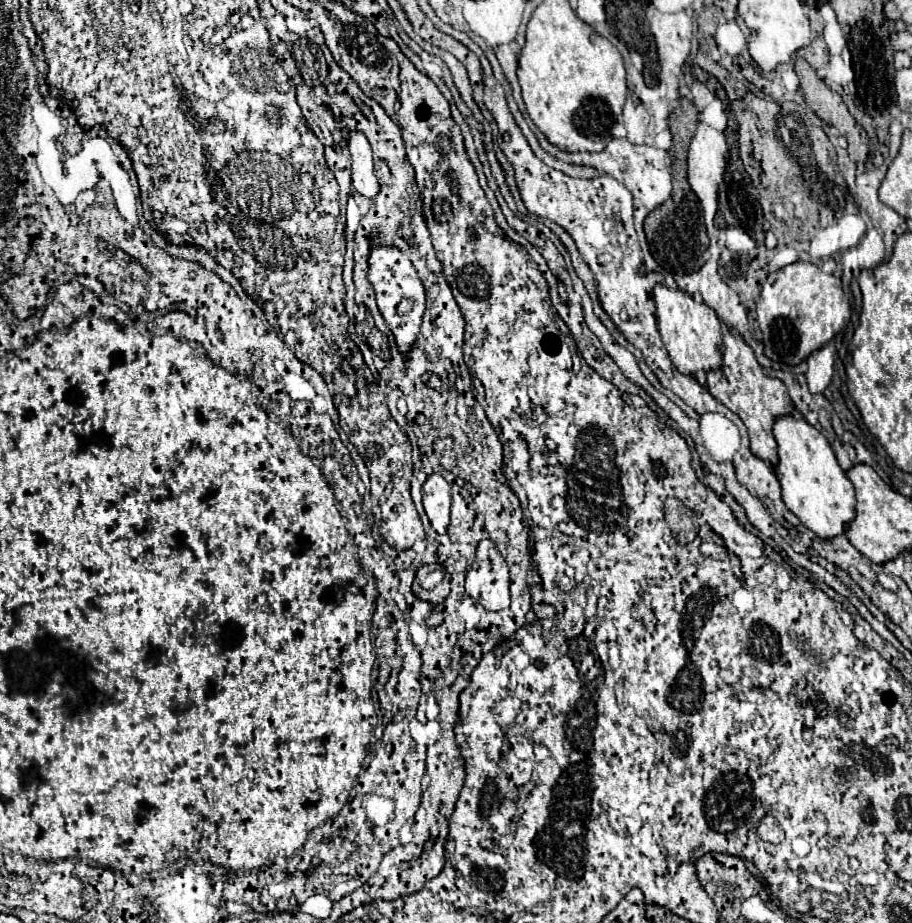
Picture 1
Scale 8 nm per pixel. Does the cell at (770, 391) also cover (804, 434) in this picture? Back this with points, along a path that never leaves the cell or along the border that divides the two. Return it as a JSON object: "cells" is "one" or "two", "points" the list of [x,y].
{"cells":"two","points":[[775,466],[777,466],[778,464],[778,446],[773,434],[774,423],[776,423],[776,421],[780,419],[780,417],[793,415]]}

